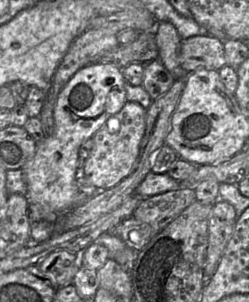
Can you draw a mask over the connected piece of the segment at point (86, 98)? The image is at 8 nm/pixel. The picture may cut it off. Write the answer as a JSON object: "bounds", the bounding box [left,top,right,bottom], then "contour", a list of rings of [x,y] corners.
{"bounds":[21,63,125,213],"contour":[[[94,63],[79,69],[61,89],[54,107],[54,131],[36,142],[36,151],[21,169],[27,185],[26,198],[29,204],[46,207],[57,213],[68,213],[83,202],[85,197],[76,184],[79,149],[84,141],[92,138],[109,117],[118,113],[125,103],[125,77],[121,69],[111,63]]]}

